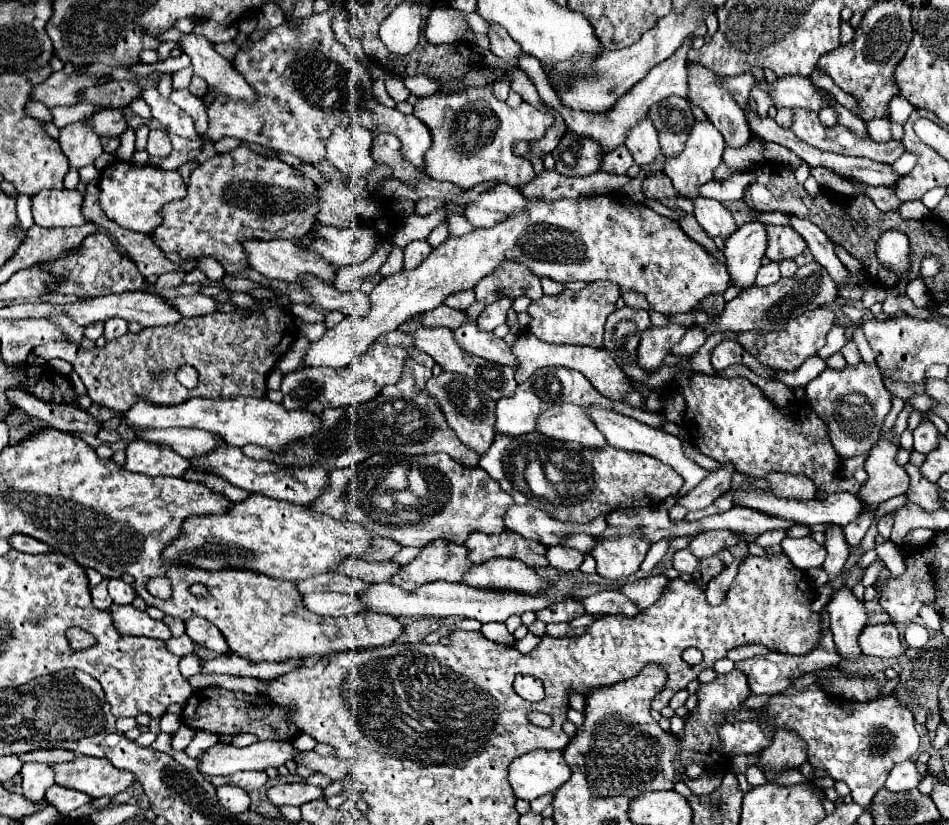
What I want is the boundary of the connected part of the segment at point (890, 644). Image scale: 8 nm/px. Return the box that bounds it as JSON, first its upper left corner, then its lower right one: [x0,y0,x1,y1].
[859,623,905,657]

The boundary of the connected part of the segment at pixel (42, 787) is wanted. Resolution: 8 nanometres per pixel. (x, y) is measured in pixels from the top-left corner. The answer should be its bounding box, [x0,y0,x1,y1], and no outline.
[21,763,53,801]

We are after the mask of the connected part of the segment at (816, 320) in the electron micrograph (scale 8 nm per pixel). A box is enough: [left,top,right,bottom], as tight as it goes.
[737,307,835,371]

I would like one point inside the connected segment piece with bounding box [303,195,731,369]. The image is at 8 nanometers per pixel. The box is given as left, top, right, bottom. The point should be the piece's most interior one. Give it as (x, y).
(593, 238)

